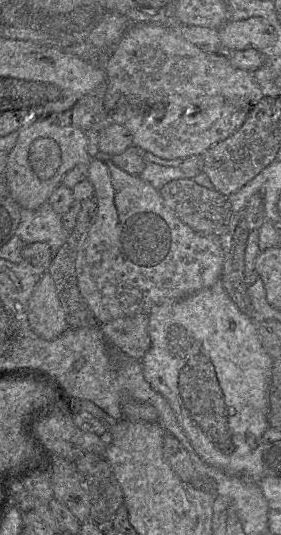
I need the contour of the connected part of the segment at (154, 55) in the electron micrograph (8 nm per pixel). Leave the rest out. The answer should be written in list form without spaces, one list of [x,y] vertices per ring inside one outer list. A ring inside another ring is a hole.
[[[132,23],[111,52],[105,71],[107,84],[105,86],[104,106],[110,120],[125,126],[129,130],[133,145],[167,160],[199,156],[212,145],[225,140],[242,126],[251,107],[264,97],[252,72],[233,66],[223,54],[208,53],[200,49],[174,31],[172,27],[157,23]]]

